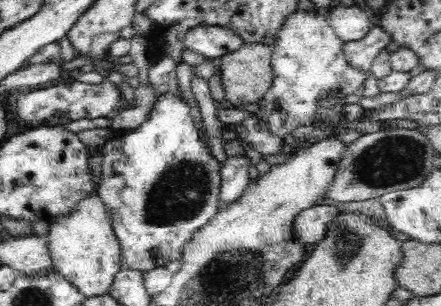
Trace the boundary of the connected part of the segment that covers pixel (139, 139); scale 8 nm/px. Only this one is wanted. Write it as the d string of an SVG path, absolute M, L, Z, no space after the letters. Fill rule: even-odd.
M180 88L173 94L167 93L155 96L154 105L149 111L144 123L136 129L121 130L116 133L112 139L108 139L106 143L100 145L98 154L103 155L98 194L106 206L114 234L116 234L116 238L118 238L118 242L120 242L120 252L122 252L121 263L123 266L130 269L142 270L143 273L146 273L156 267L165 267L169 261L174 261L175 259L181 260L183 258L183 247L186 245L186 242L190 241L194 232L197 232L198 229L206 225L208 221L214 219L214 216L219 210L218 199L220 199L221 168L220 161L216 160L214 156L210 154L210 146L200 140L200 131L198 127L196 127L196 123L192 121L190 105L188 105L186 99L184 99Z

